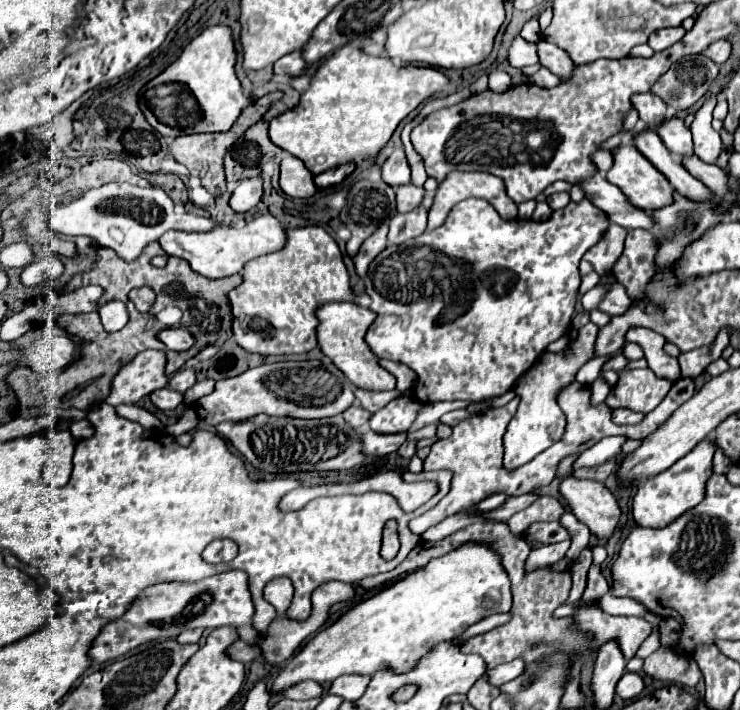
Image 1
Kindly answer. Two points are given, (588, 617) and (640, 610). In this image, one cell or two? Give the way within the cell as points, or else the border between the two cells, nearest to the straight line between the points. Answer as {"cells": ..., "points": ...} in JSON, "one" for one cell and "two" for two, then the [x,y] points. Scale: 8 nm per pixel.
{"cells":"two","points":[[593,603],[603,612],[606,612],[606,614],[610,614],[610,616],[628,616],[637,618],[645,617]]}

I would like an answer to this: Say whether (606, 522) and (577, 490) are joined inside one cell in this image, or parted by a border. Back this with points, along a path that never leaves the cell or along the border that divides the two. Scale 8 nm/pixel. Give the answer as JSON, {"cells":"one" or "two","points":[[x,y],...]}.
{"cells":"one","points":[[595,513]]}

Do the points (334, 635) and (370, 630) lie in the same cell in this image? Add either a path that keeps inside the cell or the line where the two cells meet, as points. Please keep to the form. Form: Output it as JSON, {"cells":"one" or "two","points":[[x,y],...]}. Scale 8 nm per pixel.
{"cells":"one","points":[[352,632]]}

